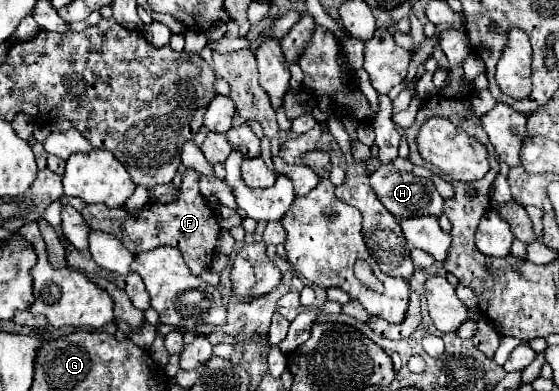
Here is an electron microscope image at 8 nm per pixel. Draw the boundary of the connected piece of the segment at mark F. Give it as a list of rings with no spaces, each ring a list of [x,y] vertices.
[[[186,169],[184,171],[182,195],[178,195],[168,205],[146,203],[138,211],[138,215],[130,215],[124,207],[108,209],[108,207],[102,207],[102,205],[84,205],[82,217],[86,219],[90,229],[98,229],[98,231],[114,235],[134,255],[144,253],[144,251],[152,251],[160,245],[178,247],[186,265],[188,265],[188,269],[194,275],[200,275],[200,271],[206,269],[212,263],[212,257],[216,253],[218,233],[220,233],[220,225],[218,225],[218,217],[216,217],[214,209],[210,205],[206,205],[206,201],[200,195],[200,189],[198,189],[200,177],[202,175],[198,171]]]

